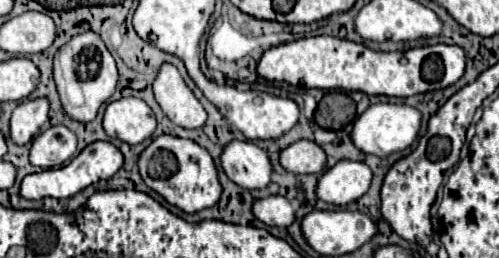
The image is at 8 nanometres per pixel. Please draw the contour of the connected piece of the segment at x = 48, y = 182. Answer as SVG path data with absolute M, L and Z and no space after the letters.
M96 141L90 143L88 147L84 147L84 151L72 159L68 165L60 167L60 169L48 169L48 171L40 171L34 175L26 175L22 179L20 185L20 193L26 199L44 199L44 197L54 197L54 199L68 199L74 197L76 193L80 193L82 189L86 189L92 183L98 183L100 179L110 179L120 167L124 165L124 157L120 153L118 147L114 147L110 141Z

